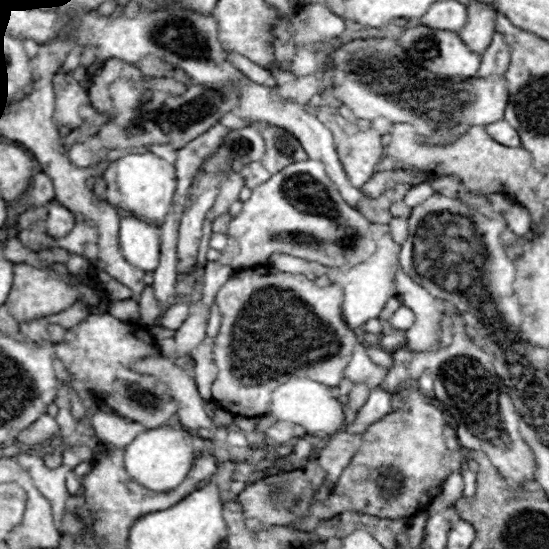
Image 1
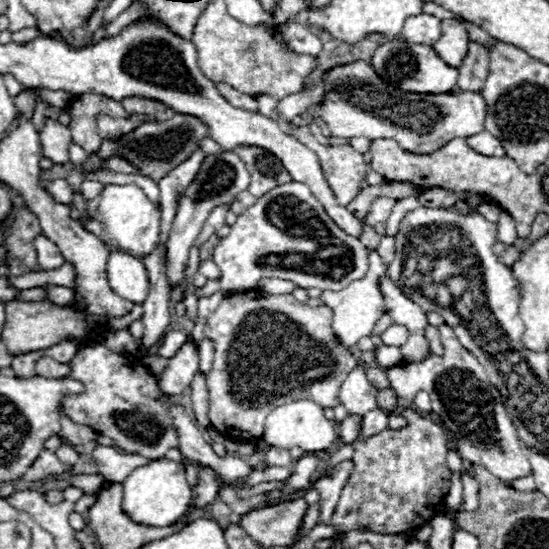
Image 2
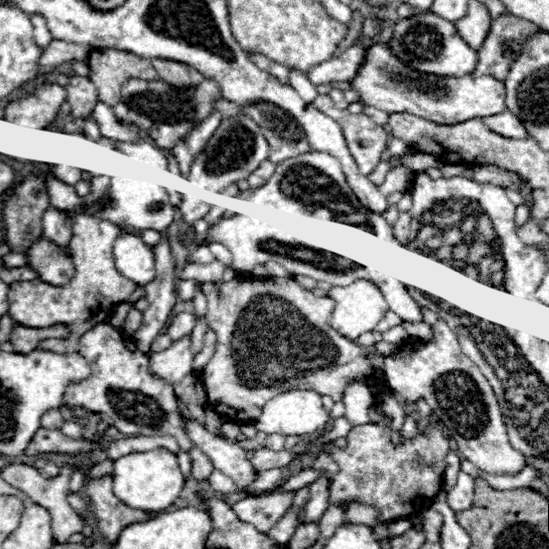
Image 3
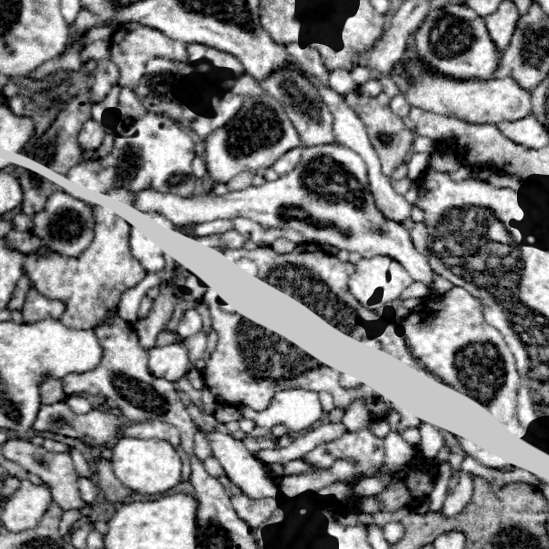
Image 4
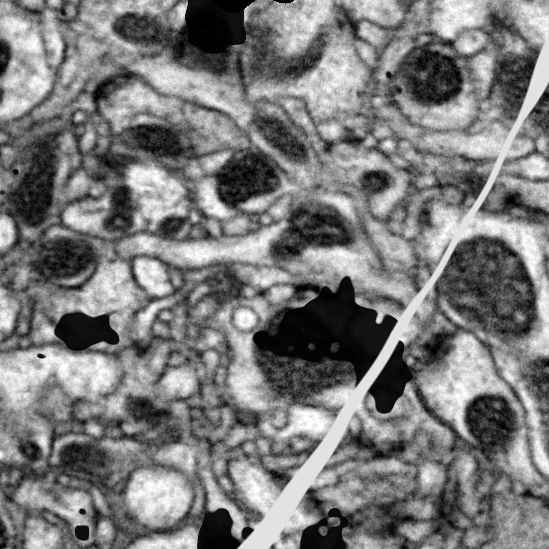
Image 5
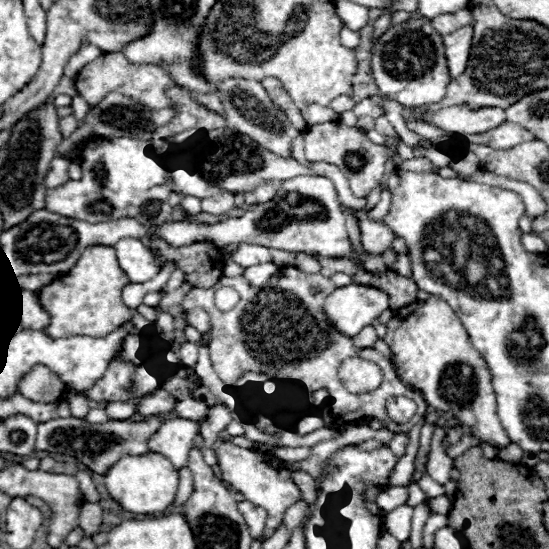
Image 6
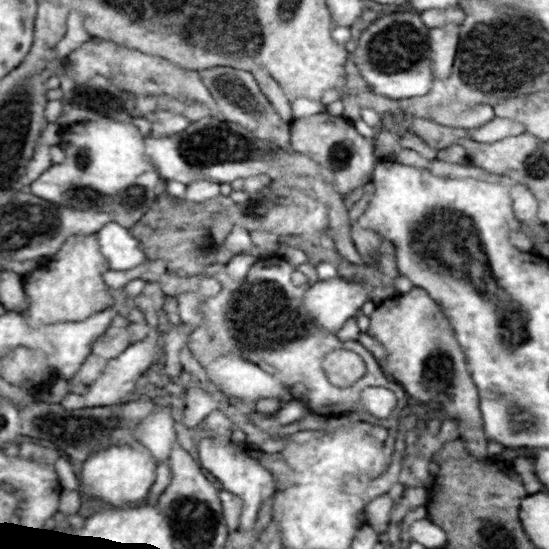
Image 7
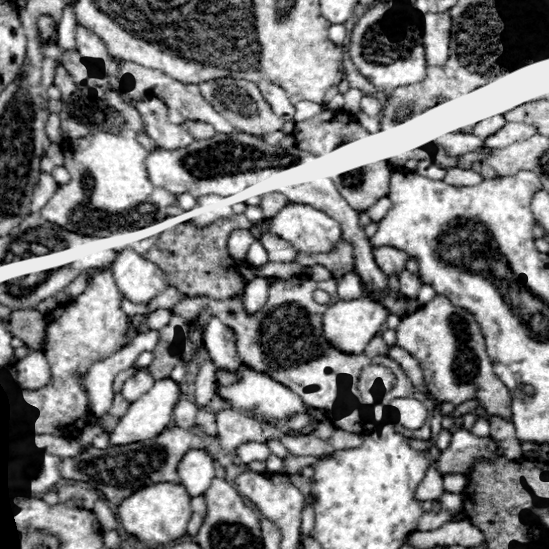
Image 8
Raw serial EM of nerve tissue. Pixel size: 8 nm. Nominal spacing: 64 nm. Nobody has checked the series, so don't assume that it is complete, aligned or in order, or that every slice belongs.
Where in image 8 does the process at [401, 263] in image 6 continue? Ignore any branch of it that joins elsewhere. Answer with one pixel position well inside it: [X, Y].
[410, 283]

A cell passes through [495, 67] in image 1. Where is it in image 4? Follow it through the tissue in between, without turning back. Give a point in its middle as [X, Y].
[540, 41]

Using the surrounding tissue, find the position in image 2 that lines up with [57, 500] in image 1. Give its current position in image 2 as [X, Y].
[61, 535]

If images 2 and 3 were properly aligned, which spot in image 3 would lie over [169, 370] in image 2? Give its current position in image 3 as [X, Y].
[171, 351]

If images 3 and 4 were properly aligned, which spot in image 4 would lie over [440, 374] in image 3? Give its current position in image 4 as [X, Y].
[463, 340]

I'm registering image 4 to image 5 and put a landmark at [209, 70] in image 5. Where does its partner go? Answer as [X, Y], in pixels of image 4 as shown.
[218, 13]

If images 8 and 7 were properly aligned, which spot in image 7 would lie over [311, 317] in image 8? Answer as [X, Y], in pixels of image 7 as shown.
[287, 298]

